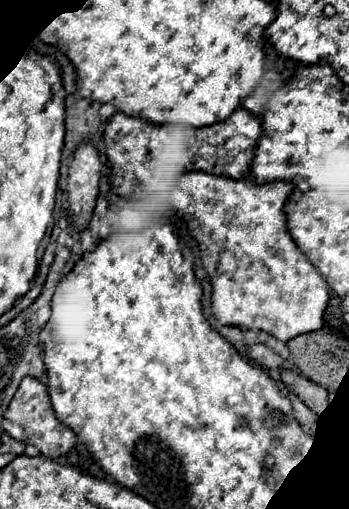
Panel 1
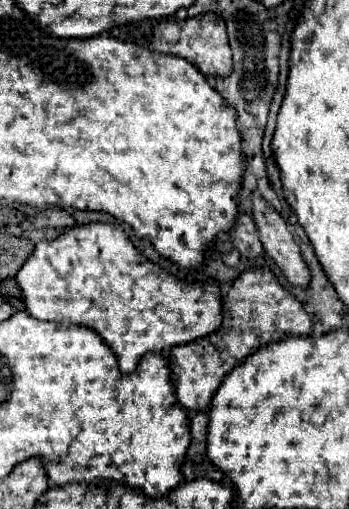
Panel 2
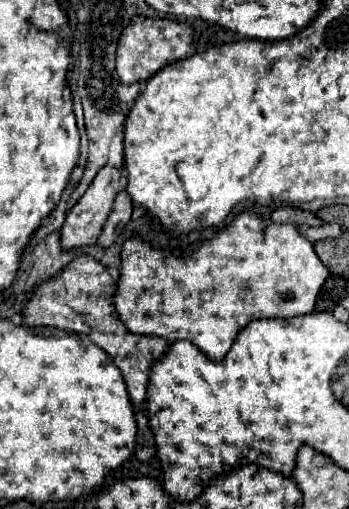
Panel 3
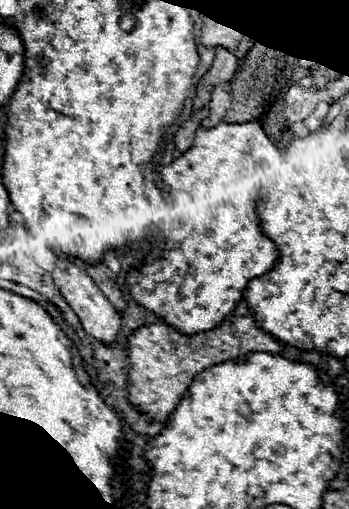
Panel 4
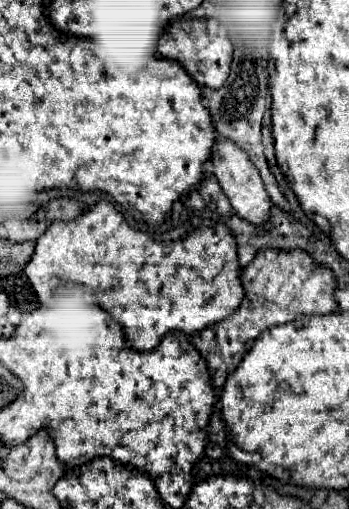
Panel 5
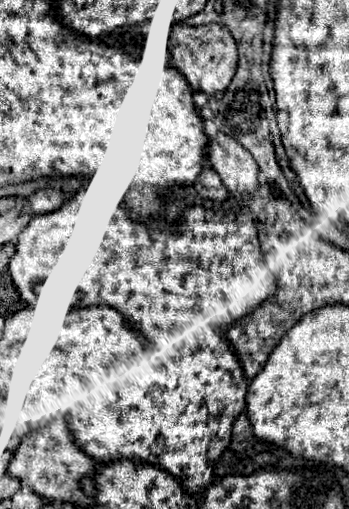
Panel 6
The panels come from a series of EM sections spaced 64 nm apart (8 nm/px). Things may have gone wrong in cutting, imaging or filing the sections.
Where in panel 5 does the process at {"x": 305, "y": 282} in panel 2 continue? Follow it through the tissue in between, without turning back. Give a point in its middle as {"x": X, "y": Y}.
{"x": 236, "y": 174}

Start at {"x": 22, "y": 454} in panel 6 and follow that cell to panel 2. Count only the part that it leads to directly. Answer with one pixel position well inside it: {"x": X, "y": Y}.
{"x": 11, "y": 502}

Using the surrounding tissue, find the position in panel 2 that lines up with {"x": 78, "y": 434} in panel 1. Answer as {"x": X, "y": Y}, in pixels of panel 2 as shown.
{"x": 152, "y": 52}

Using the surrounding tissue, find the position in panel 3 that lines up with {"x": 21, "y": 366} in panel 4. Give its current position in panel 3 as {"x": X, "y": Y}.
{"x": 12, "y": 165}

